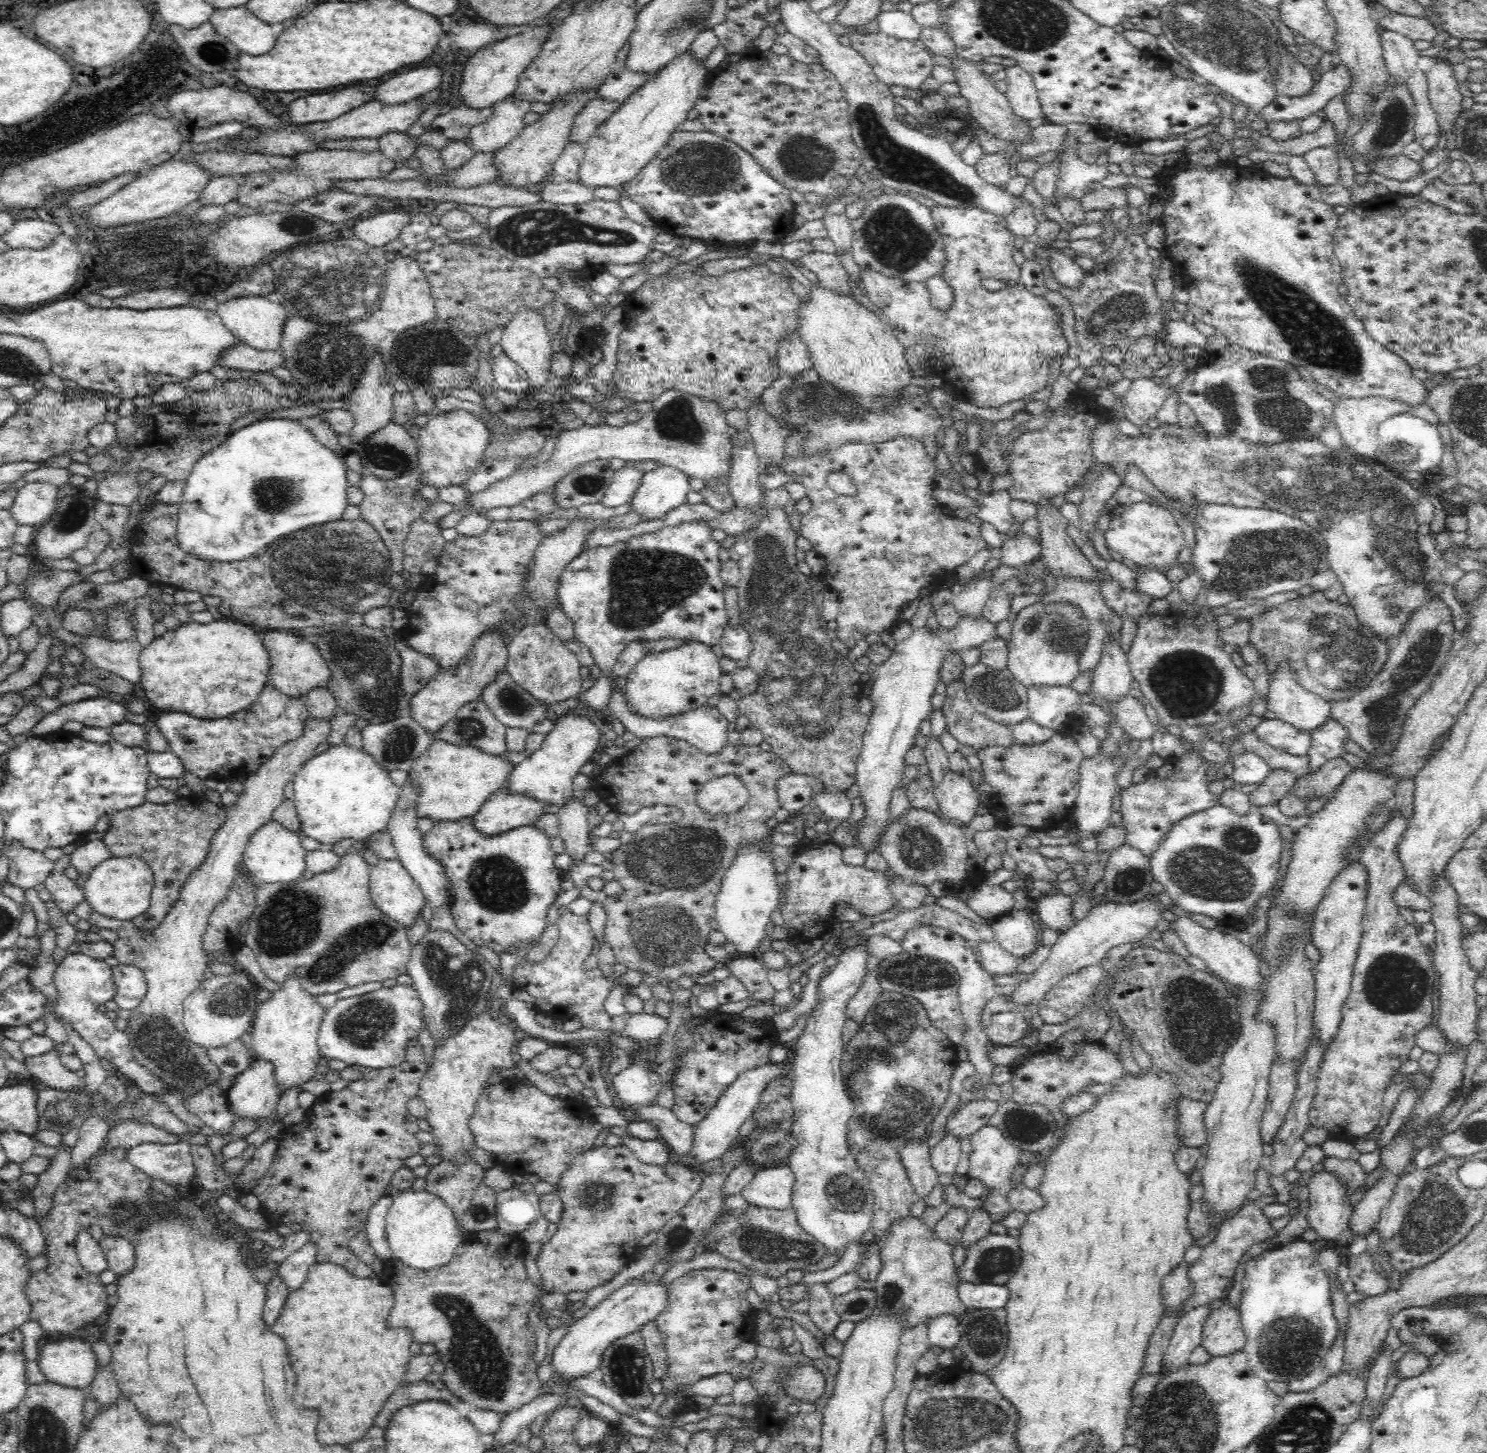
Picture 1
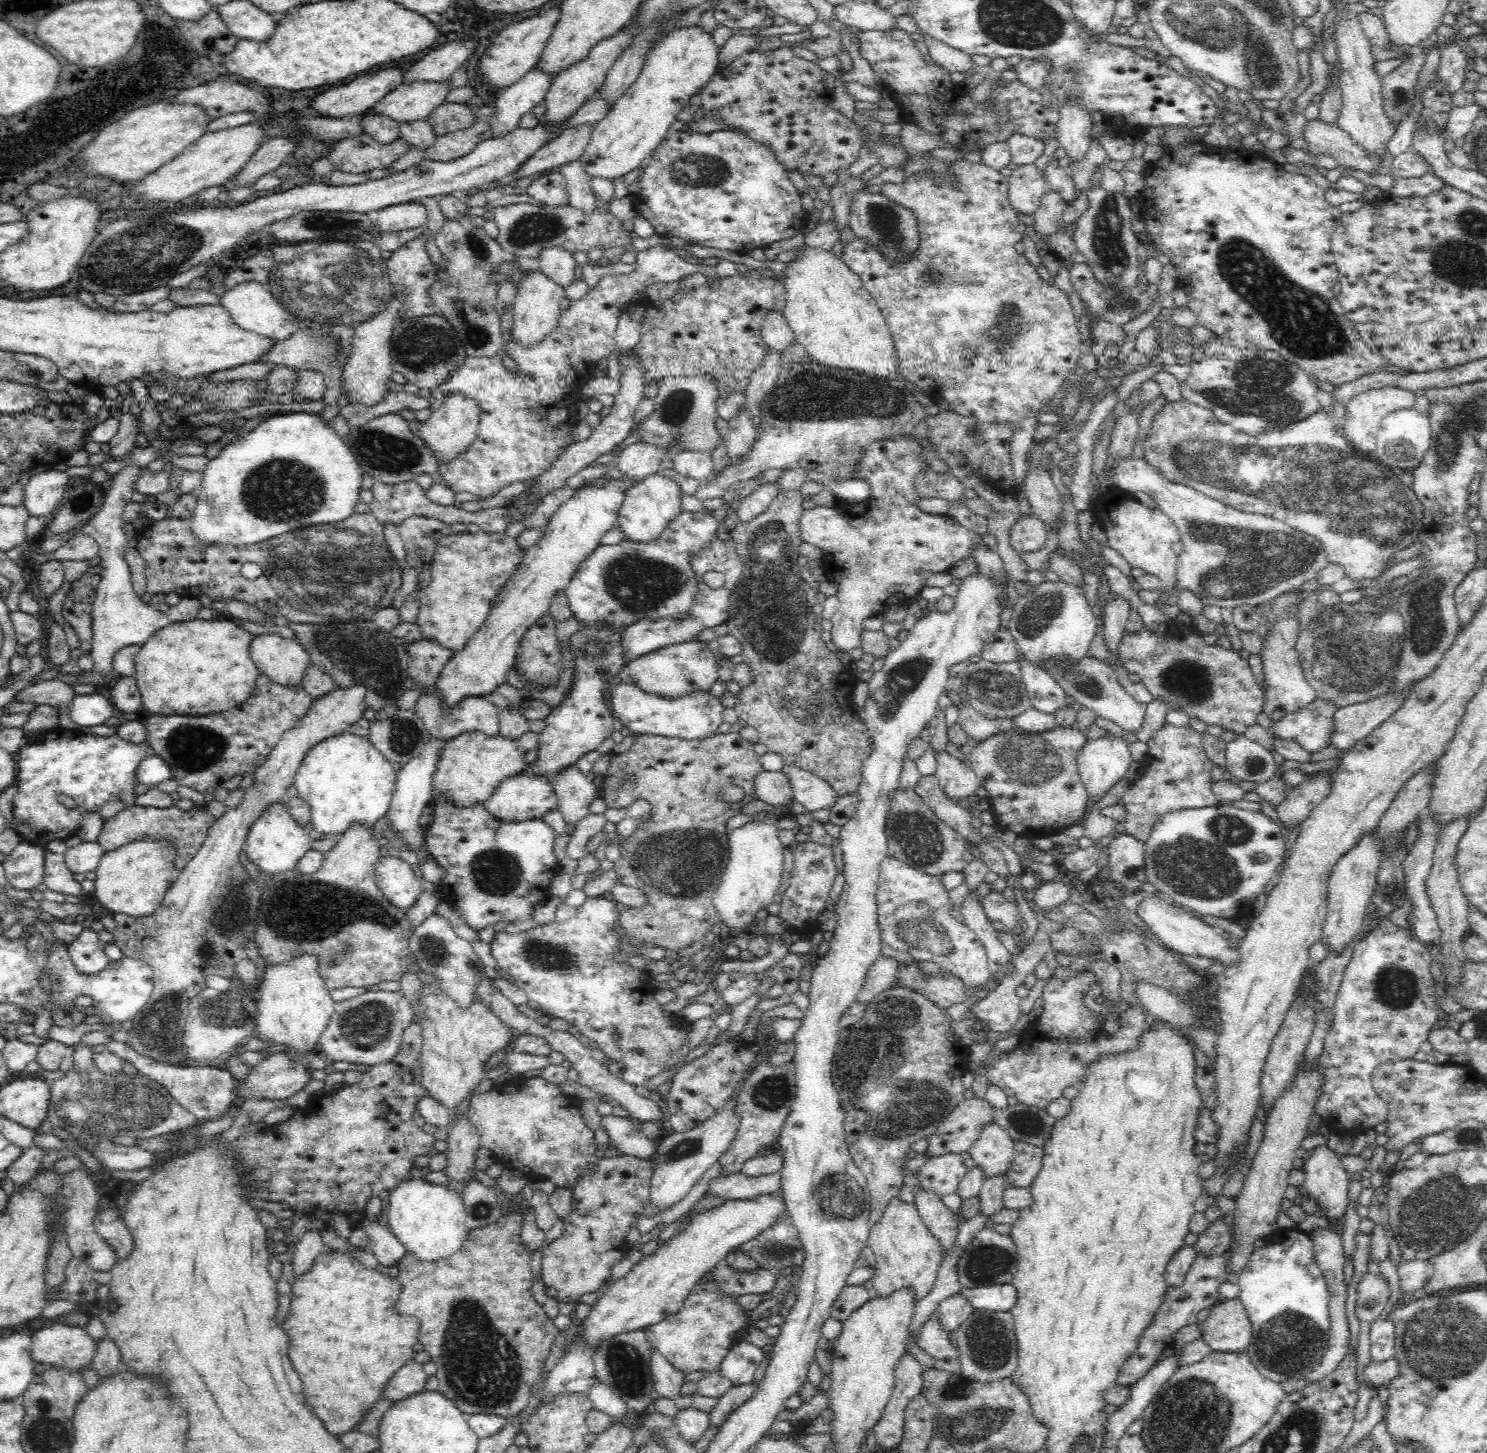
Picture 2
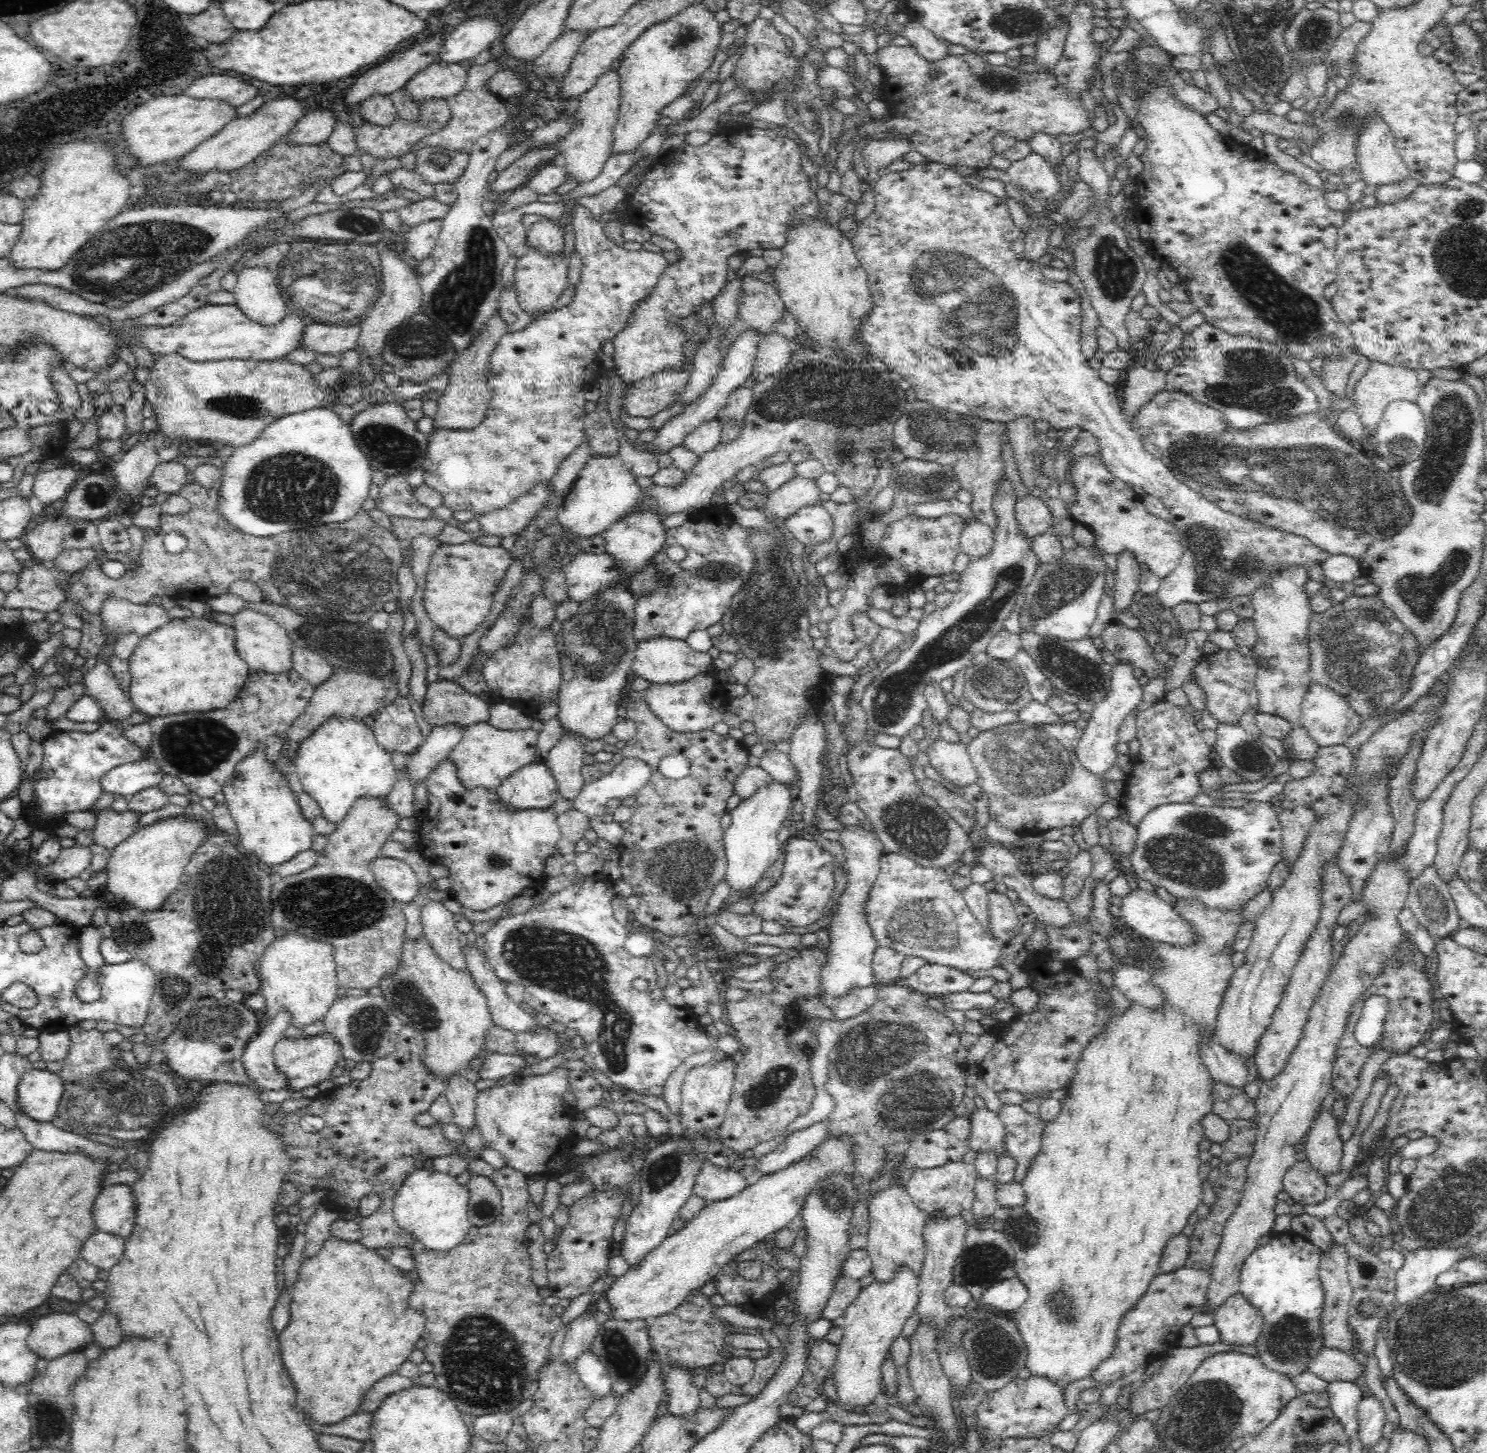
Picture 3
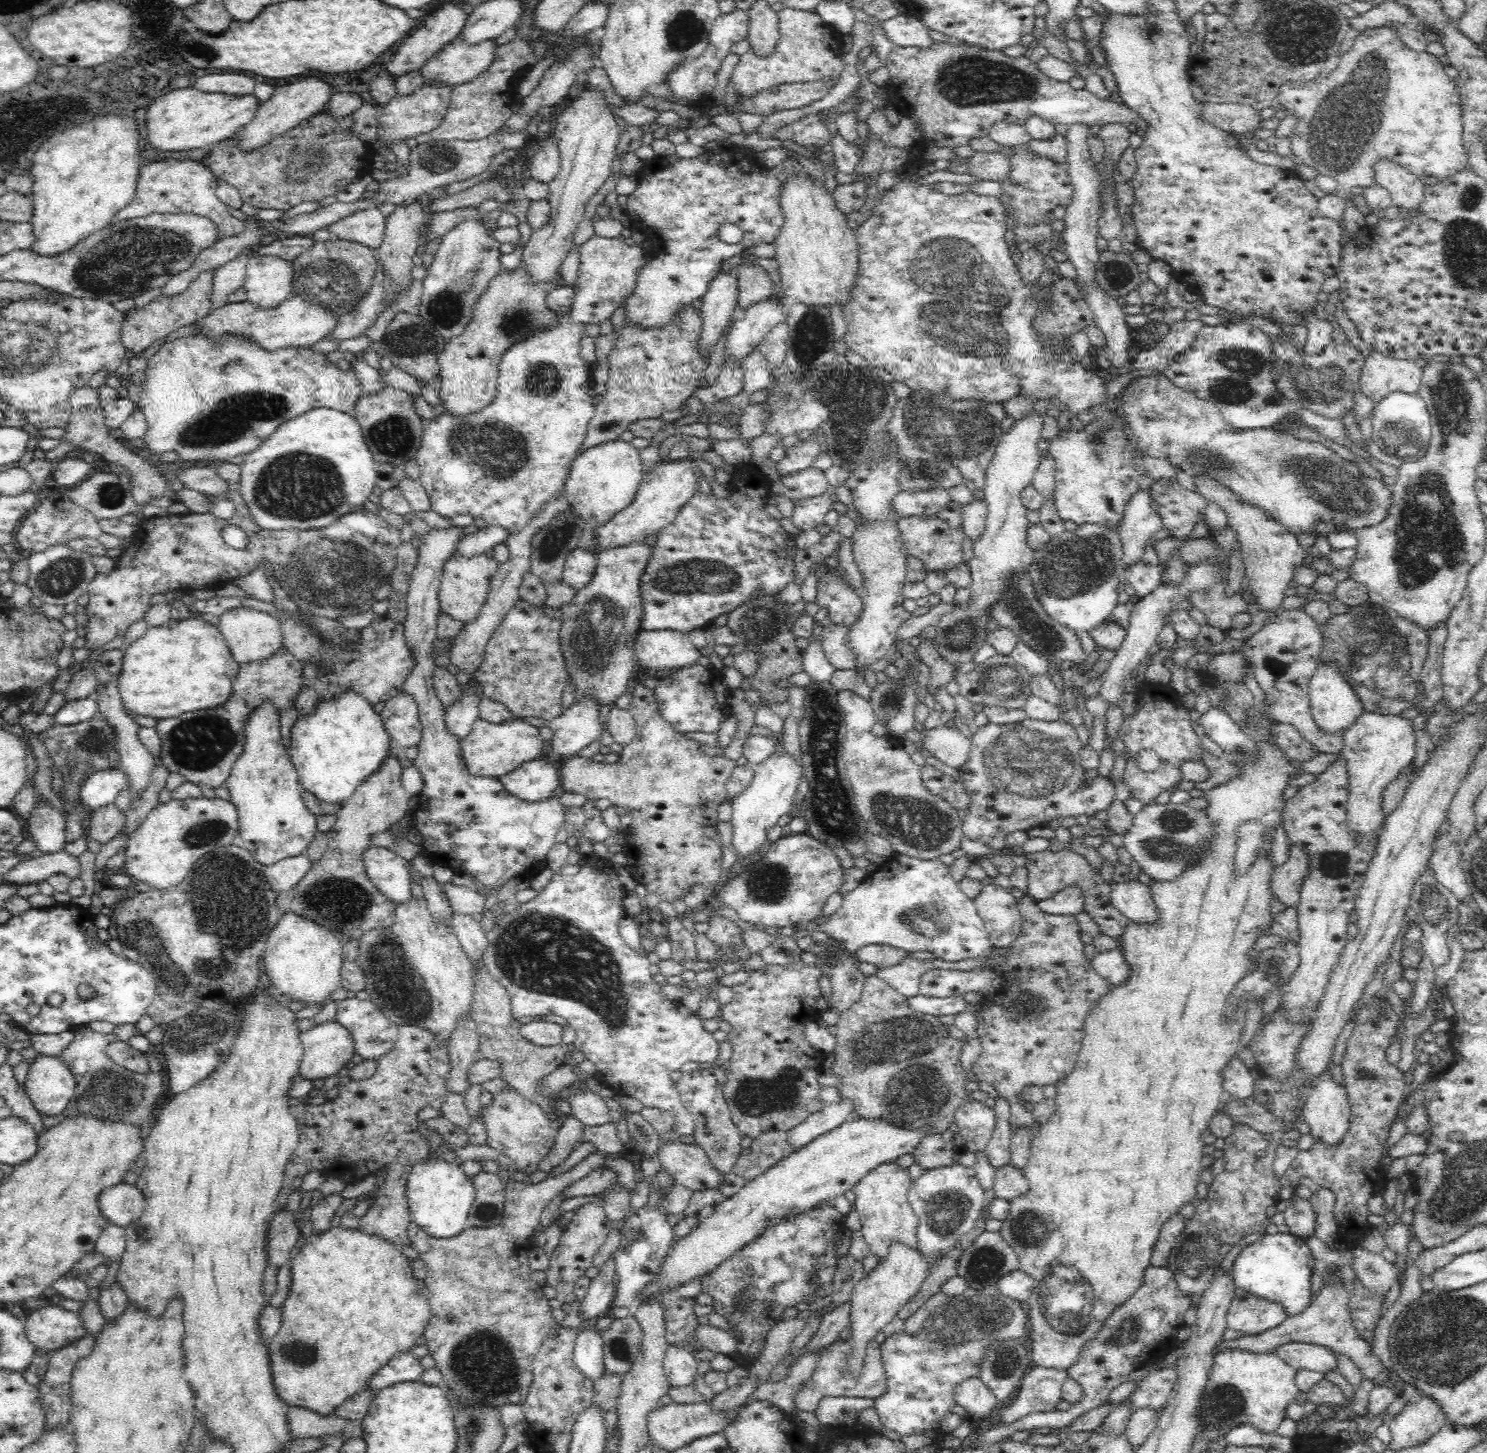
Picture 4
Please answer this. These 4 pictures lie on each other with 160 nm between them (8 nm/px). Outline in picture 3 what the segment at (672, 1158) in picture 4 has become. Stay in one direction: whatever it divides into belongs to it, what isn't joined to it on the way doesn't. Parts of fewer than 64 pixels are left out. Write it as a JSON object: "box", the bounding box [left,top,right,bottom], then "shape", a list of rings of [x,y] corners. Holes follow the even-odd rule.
{"box":[693,1160,759,1203],"shape":[[[706,1160],[694,1179],[693,1195],[707,1203],[725,1200],[738,1195],[750,1182],[756,1183],[759,1176],[753,1174],[747,1181],[736,1170],[716,1167]]]}

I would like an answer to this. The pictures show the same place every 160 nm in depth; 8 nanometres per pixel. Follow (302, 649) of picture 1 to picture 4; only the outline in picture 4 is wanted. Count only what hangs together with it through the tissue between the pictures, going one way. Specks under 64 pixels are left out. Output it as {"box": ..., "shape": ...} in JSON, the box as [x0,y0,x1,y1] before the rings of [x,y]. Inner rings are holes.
{"box":[217,607,283,664],"shape":[[[250,607],[230,608],[220,615],[217,625],[225,638],[230,653],[238,664],[268,659],[283,648],[281,622],[268,613]]]}

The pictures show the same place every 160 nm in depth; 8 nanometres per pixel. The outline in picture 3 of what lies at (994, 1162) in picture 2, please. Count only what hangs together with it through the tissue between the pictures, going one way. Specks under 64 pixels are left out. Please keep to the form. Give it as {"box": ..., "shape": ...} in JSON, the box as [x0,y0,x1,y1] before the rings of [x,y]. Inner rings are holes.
{"box":[968,1108,1005,1154],"shape":[[[977,1108],[968,1115],[970,1121],[969,1146],[976,1153],[994,1151],[1005,1154],[1005,1126],[998,1113],[988,1108]]]}

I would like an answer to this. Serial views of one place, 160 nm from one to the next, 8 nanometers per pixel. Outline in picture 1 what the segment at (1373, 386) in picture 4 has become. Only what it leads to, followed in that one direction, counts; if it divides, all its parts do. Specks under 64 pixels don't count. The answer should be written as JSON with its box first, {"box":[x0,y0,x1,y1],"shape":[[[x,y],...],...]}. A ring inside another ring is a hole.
{"box":[1333,396,1410,458],"shape":[[[1364,396],[1364,398],[1341,398],[1333,410],[1333,418],[1346,449],[1358,458],[1374,458],[1379,448],[1377,430],[1386,418],[1410,410],[1409,404],[1385,396]]]}

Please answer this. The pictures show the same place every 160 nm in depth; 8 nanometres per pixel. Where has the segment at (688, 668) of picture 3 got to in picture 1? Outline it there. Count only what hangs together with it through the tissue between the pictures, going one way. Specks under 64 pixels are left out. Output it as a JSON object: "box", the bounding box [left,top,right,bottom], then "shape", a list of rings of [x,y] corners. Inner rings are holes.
{"box":[625,642,722,719],"shape":[[[690,642],[676,649],[650,653],[631,668],[625,686],[626,701],[636,715],[668,719],[707,704],[720,691],[722,676],[718,656],[712,649],[706,644]]]}

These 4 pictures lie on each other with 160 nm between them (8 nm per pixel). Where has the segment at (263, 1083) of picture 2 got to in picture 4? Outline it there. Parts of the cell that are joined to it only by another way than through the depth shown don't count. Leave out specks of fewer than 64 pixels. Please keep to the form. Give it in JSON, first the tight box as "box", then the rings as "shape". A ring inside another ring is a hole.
{"box":[299,1020,355,1080],"shape":[[[337,1020],[316,1024],[299,1036],[303,1044],[303,1057],[299,1076],[308,1080],[326,1078],[345,1072],[345,1064],[355,1054],[353,1038]]]}

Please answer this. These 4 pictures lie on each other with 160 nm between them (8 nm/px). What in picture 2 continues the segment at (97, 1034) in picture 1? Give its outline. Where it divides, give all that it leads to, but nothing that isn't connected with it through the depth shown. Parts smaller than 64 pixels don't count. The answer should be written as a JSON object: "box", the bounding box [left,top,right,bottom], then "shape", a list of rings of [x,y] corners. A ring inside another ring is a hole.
{"box":[67,927,237,1124],"shape":[[[89,927],[84,928],[76,940],[68,944],[67,949],[76,970],[88,976],[100,972],[111,961],[104,953],[104,947],[99,933]],[[112,1039],[108,1048],[122,1060],[127,1060],[136,1066],[137,1072],[142,1073],[148,1078],[161,1083],[166,1090],[179,1102],[188,1112],[194,1114],[201,1124],[207,1121],[214,1121],[220,1114],[228,1113],[232,1098],[234,1098],[234,1089],[237,1081],[232,1073],[227,1069],[222,1069],[219,1065],[201,1065],[199,1067],[180,1067],[173,1066],[166,1062],[157,1062],[142,1056],[128,1044],[122,1044]]]}

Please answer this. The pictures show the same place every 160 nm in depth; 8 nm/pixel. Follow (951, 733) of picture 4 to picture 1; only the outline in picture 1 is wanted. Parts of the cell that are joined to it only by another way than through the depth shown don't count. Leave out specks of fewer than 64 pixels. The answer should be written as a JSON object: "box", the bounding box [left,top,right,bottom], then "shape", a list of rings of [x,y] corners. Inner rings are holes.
{"box":[935,768,981,826],"shape":[[[948,768],[944,776],[942,776],[940,784],[935,788],[935,798],[940,812],[939,816],[944,814],[946,818],[949,818],[949,821],[945,820],[945,822],[950,822],[955,826],[957,824],[968,824],[976,816],[976,808],[981,803],[979,801],[979,792],[976,789],[970,777],[956,774],[951,768]]]}

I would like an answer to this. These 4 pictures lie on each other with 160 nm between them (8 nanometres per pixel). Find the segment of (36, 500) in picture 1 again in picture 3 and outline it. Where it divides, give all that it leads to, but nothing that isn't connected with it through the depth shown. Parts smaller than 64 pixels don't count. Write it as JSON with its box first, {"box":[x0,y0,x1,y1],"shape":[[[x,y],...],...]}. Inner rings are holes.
{"box":[33,467,78,507],"shape":[[[57,467],[35,476],[33,494],[39,498],[44,507],[58,498],[64,498],[78,478],[78,470],[71,467]]]}

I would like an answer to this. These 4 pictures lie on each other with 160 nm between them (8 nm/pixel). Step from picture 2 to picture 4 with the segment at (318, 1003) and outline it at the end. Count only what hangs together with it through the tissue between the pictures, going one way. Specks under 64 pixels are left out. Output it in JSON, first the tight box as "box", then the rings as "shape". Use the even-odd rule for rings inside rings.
{"box":[262,912,343,1004],"shape":[[[284,912],[278,920],[277,926],[266,939],[265,951],[262,959],[266,967],[266,974],[270,978],[271,986],[289,995],[291,1000],[302,1000],[306,1004],[318,1004],[328,998],[331,992],[341,988],[341,968],[343,965],[343,944],[339,930],[330,931],[320,927],[317,922],[307,920],[295,912]]]}

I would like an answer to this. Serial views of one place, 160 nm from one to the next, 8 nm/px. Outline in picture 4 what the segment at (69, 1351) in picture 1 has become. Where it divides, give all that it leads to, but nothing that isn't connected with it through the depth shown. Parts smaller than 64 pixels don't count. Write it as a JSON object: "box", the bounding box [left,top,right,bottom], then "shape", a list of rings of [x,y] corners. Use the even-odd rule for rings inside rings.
{"box":[24,1306,84,1351],"shape":[[[41,1306],[32,1309],[24,1319],[28,1340],[38,1348],[54,1351],[84,1336],[78,1312],[62,1306]]]}

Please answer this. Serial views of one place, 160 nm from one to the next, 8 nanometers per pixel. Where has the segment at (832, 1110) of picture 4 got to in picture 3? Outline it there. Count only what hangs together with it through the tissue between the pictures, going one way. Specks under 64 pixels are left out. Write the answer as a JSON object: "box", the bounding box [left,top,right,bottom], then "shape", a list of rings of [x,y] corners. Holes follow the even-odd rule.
{"box":[758,1120,830,1174],"shape":[[[820,1120],[813,1126],[802,1130],[795,1130],[773,1151],[760,1158],[758,1164],[759,1174],[769,1174],[783,1170],[798,1162],[800,1158],[809,1154],[812,1149],[820,1145],[830,1136],[827,1120]]]}

